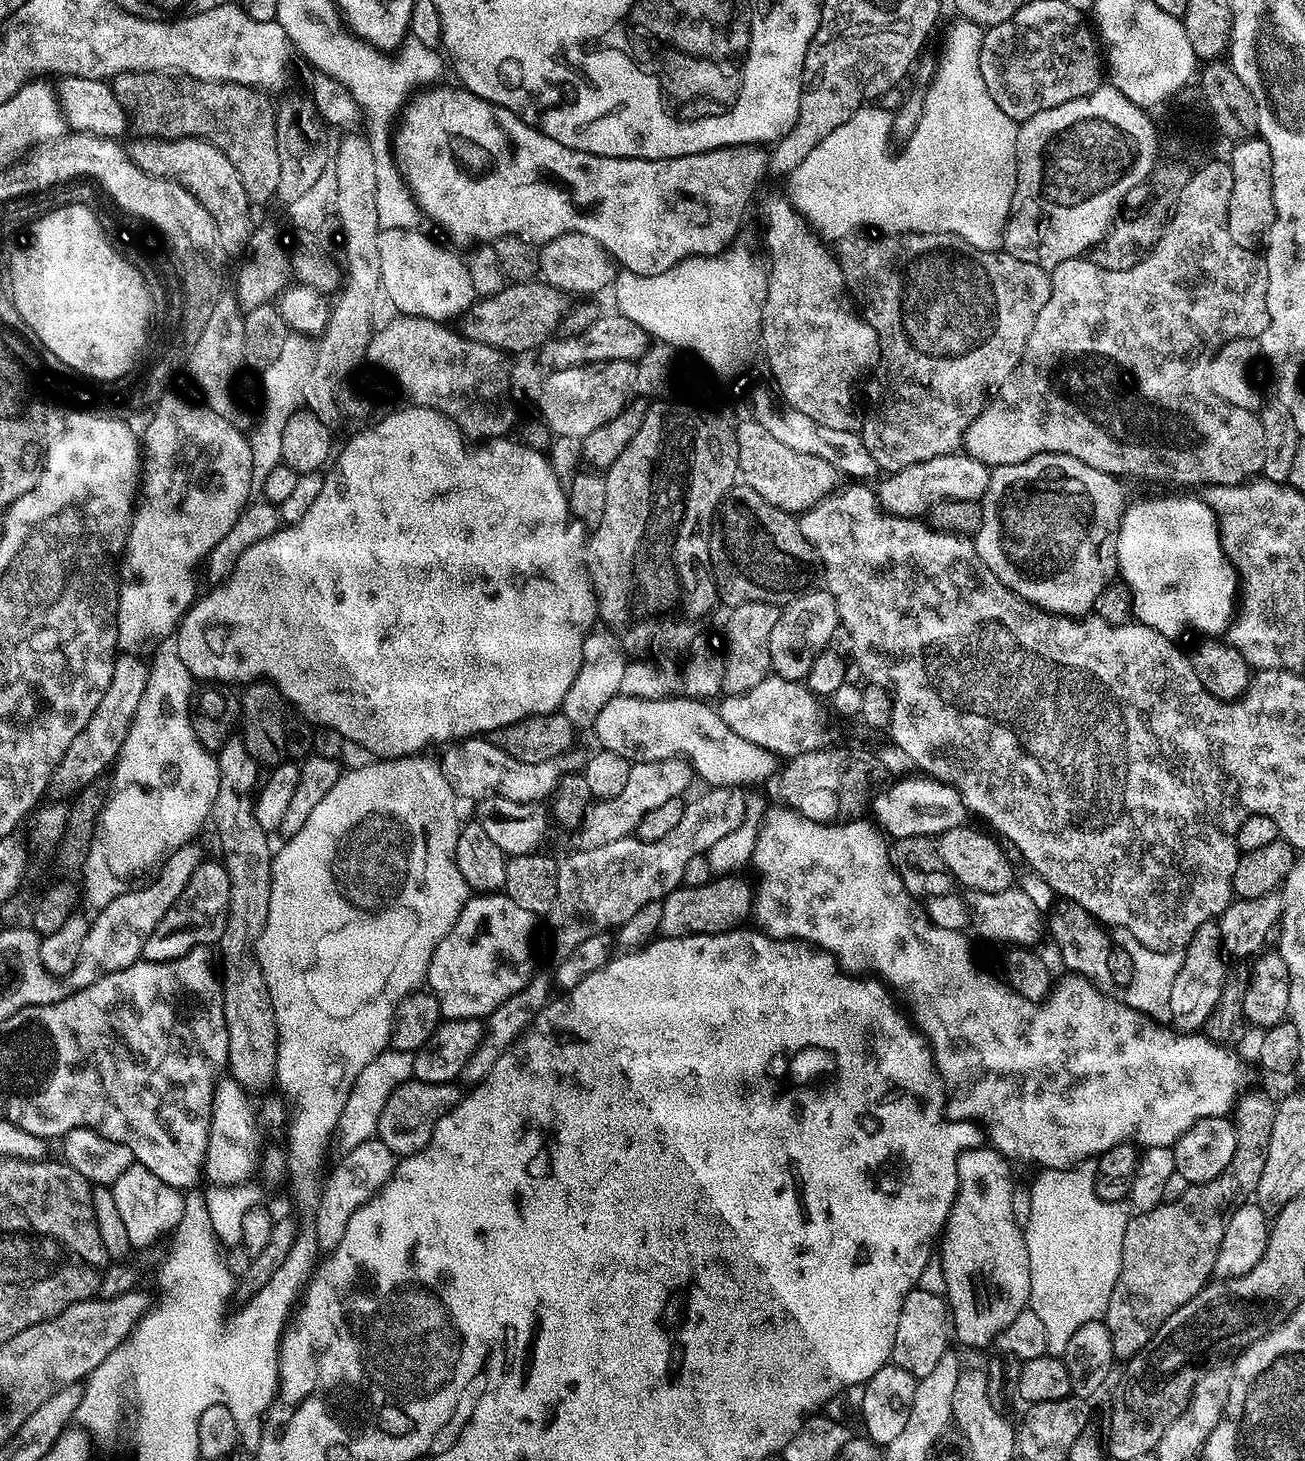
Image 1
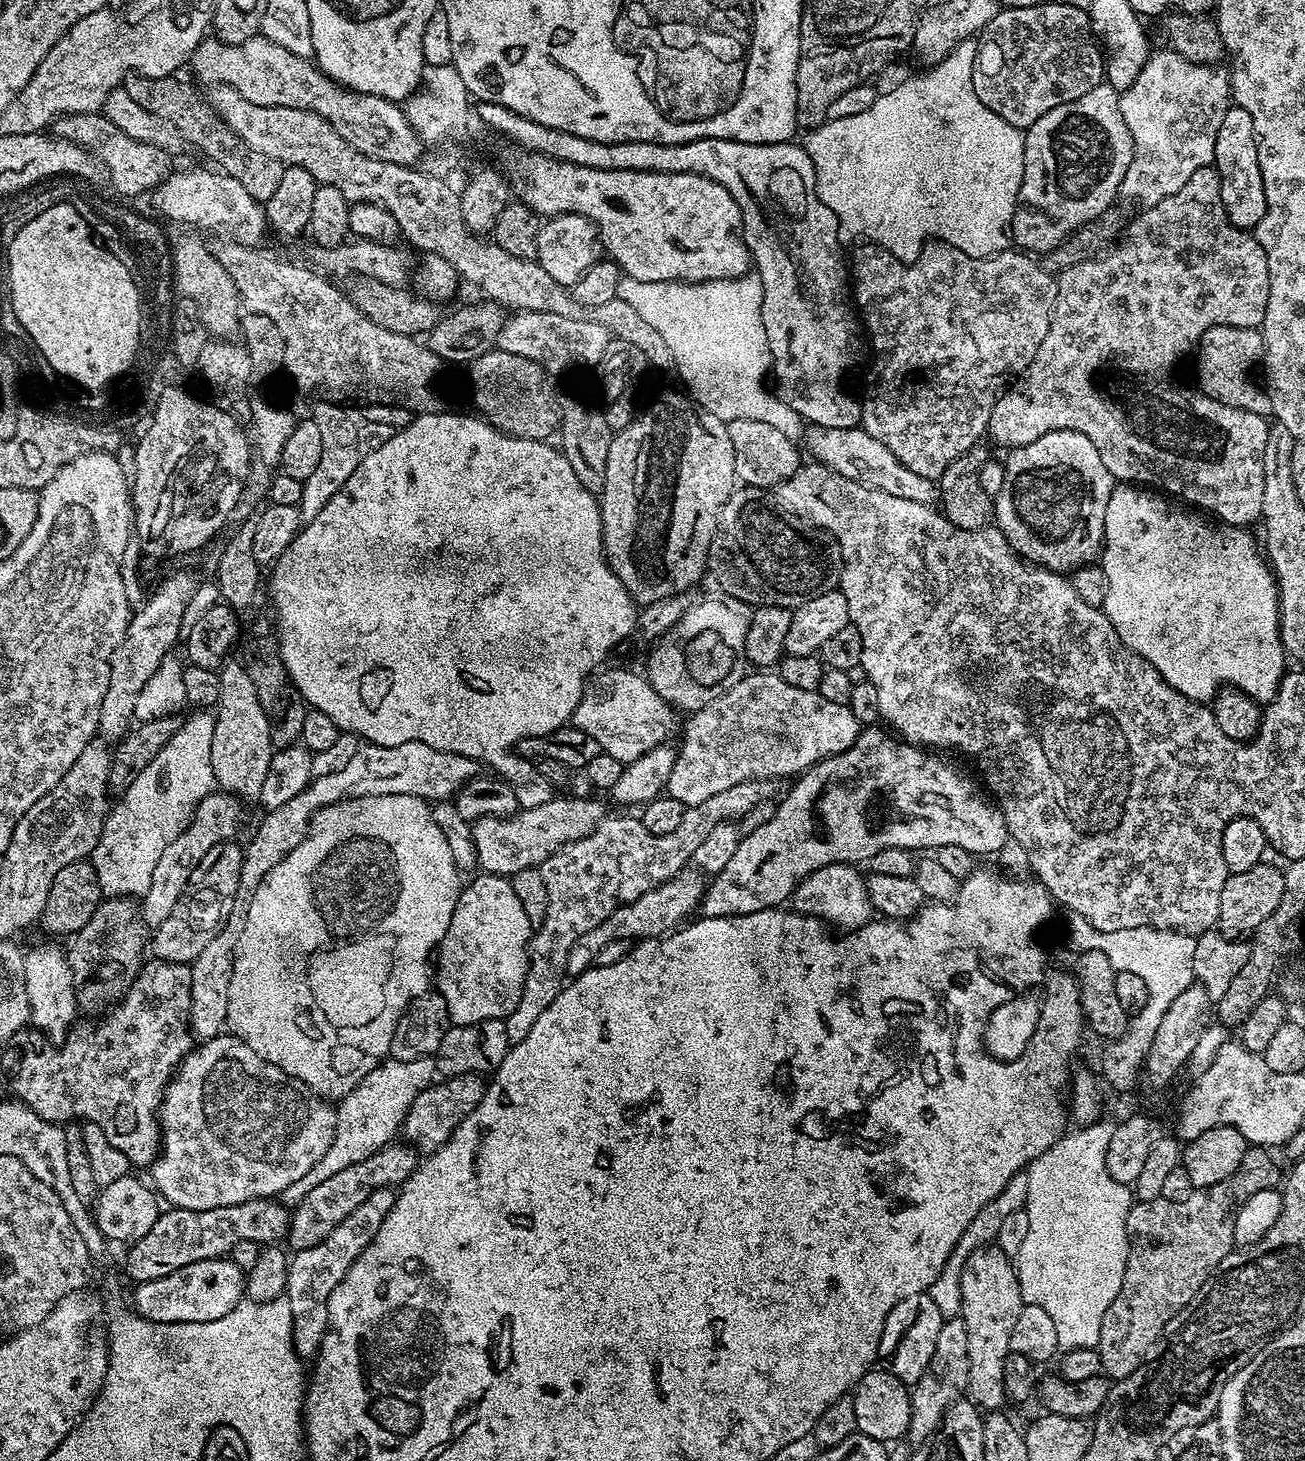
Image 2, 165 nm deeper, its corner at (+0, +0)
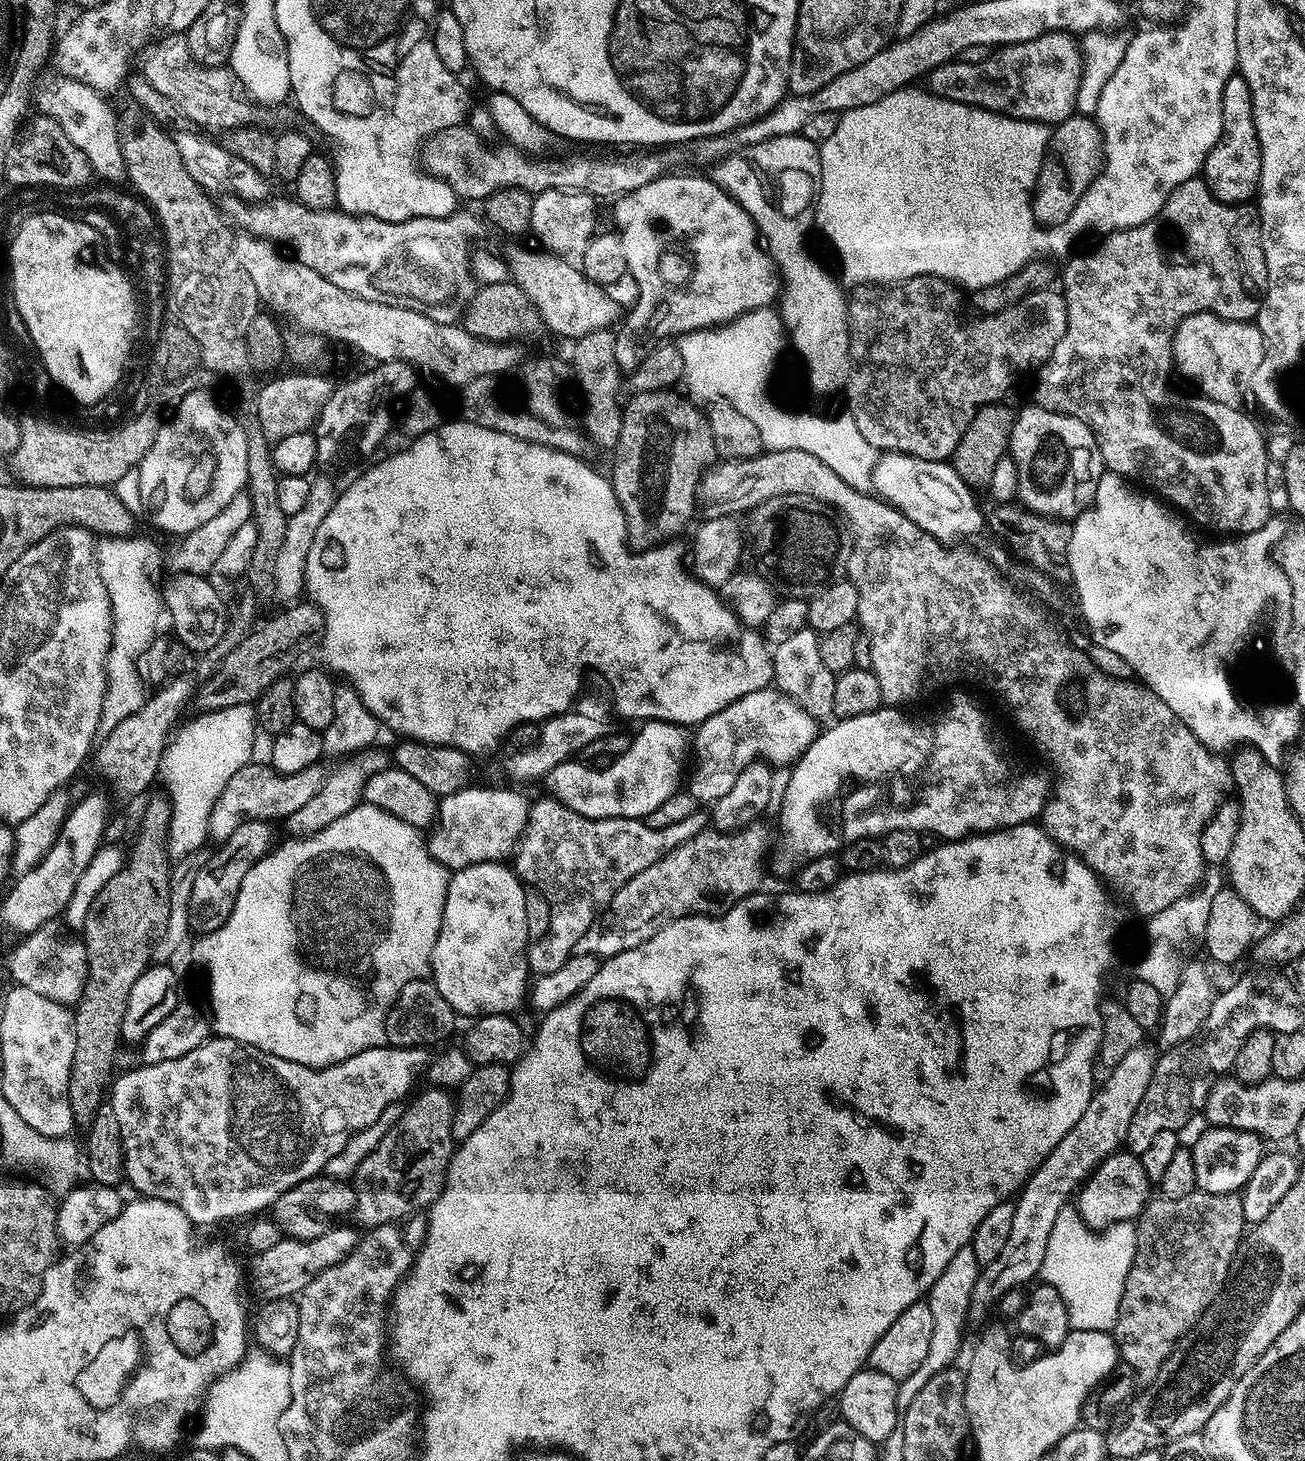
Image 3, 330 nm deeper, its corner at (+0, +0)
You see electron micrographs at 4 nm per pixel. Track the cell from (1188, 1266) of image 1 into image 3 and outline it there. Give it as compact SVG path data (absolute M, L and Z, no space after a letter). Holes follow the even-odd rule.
M1197 1190L1177 1200L1152 1198L1135 1225L1134 1262L1128 1271L1122 1302L1118 1306L1118 1318L1110 1335L1116 1343L1119 1359L1134 1370L1137 1385L1147 1386L1158 1378L1162 1362L1166 1362L1177 1342L1199 1322L1205 1310L1216 1303L1217 1296L1224 1291L1224 1285L1230 1279L1232 1259L1246 1236L1242 1195L1240 1192L1210 1194Z

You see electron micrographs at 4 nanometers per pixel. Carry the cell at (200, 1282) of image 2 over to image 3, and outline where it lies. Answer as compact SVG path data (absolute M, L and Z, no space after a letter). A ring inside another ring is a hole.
M334 1226L326 1234L318 1234L318 1238L309 1240L289 1240L281 1238L278 1246L270 1250L262 1250L251 1257L248 1268L246 1264L246 1284L252 1287L257 1301L286 1300L299 1297L309 1282L322 1270L342 1261L356 1248L361 1233L355 1227L340 1228Z

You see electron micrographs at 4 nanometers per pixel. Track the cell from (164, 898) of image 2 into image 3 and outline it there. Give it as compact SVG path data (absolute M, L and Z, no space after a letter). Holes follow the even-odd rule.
M249 762L245 768L238 770L238 774L226 782L226 790L218 794L208 818L208 834L213 841L216 839L216 842L223 842L247 820L287 821L294 810L306 806L306 802L310 802L310 798L314 798L314 794L324 785L326 768L323 763L306 766L306 770L298 770L298 774L286 776L267 763L256 763Z

